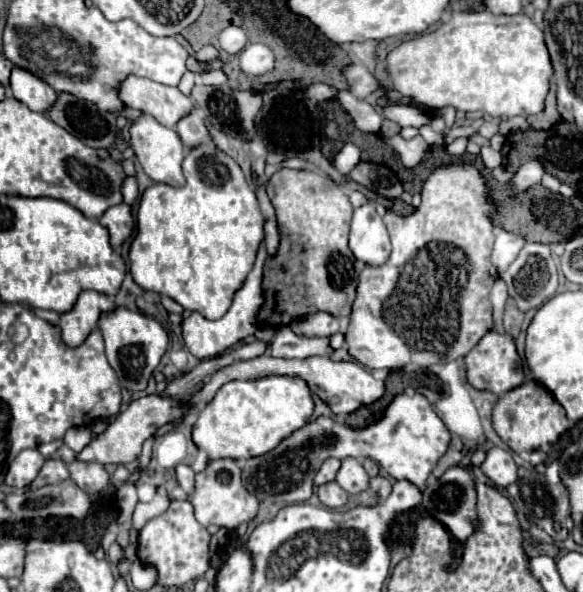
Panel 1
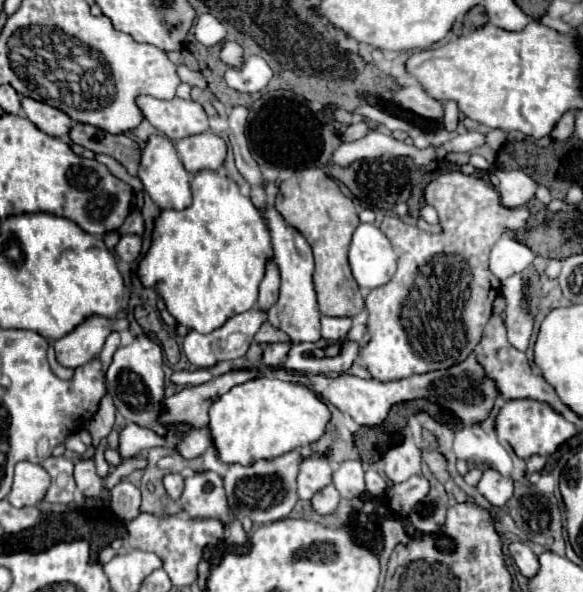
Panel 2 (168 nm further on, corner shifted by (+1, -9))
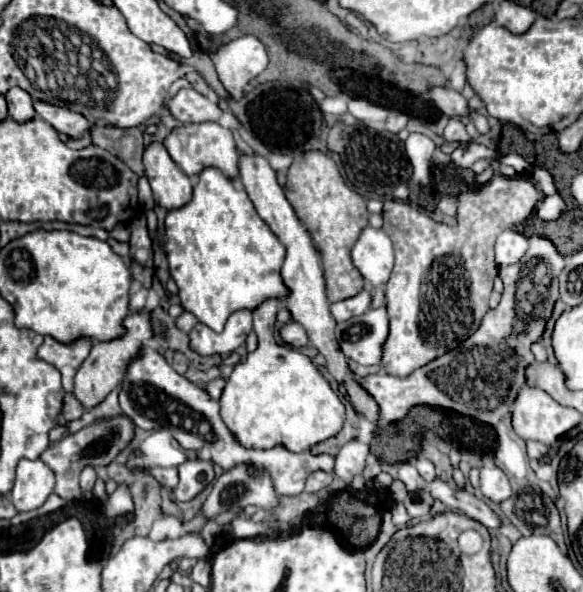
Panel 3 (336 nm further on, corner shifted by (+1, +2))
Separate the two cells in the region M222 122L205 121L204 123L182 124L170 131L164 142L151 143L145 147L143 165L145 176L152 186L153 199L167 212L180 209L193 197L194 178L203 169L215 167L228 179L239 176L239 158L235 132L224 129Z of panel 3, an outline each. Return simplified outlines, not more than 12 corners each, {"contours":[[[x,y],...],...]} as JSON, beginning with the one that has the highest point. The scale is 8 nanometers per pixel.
{"contours":[[[182,124],[164,147],[188,178],[215,167],[239,176],[235,132]],[[162,142],[143,153],[153,199],[167,212],[193,197],[194,179],[171,161]]]}

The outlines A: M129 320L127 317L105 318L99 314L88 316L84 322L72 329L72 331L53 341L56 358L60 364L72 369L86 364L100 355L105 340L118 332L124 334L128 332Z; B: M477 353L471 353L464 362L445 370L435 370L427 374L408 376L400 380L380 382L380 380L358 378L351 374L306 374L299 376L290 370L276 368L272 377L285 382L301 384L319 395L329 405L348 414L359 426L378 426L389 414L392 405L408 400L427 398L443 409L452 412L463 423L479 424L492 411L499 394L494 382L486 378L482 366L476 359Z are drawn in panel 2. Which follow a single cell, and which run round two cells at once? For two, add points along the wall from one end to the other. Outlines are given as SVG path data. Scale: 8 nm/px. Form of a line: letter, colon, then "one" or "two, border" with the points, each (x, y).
A: one
B: one

